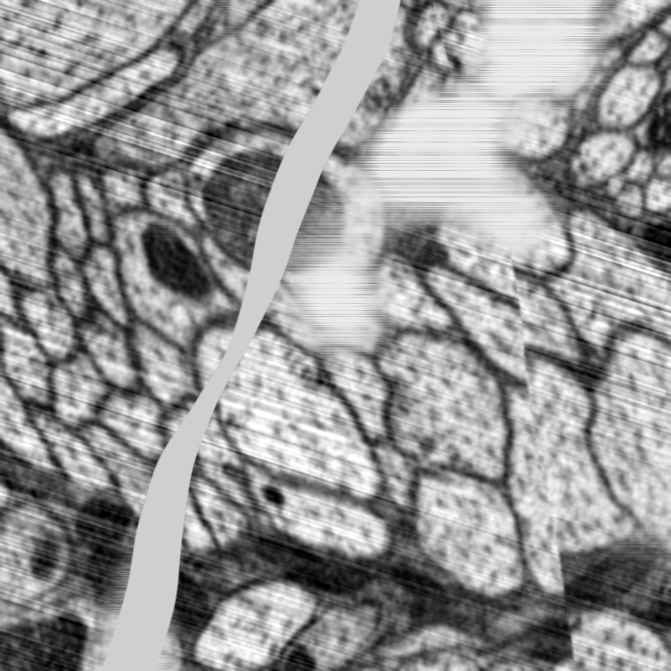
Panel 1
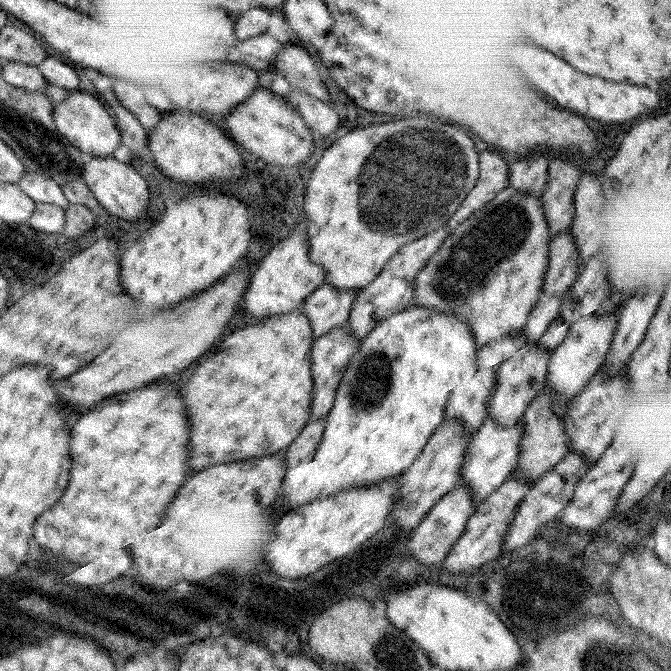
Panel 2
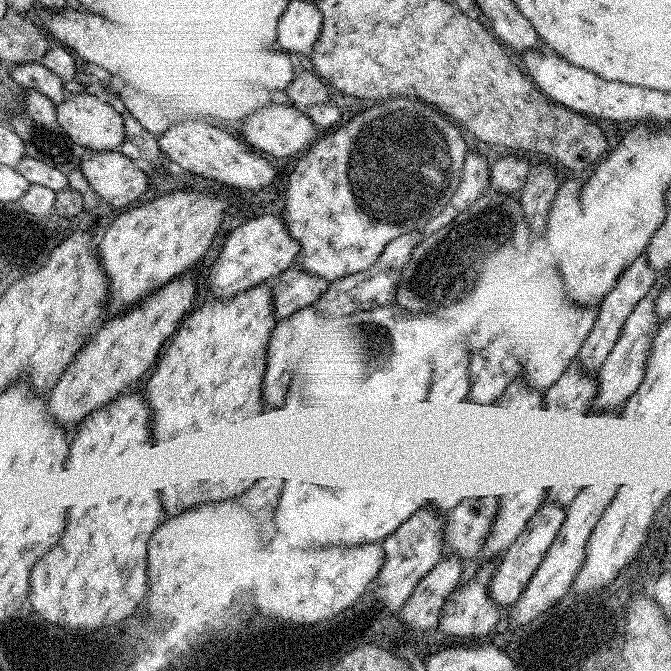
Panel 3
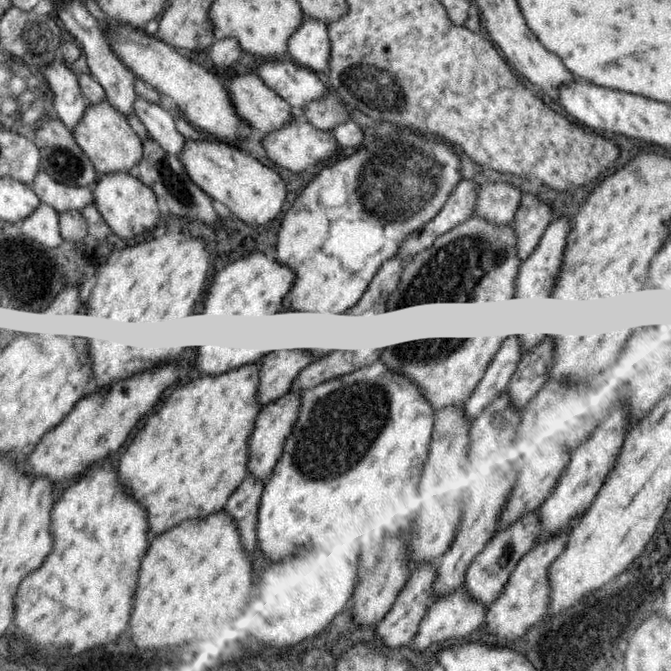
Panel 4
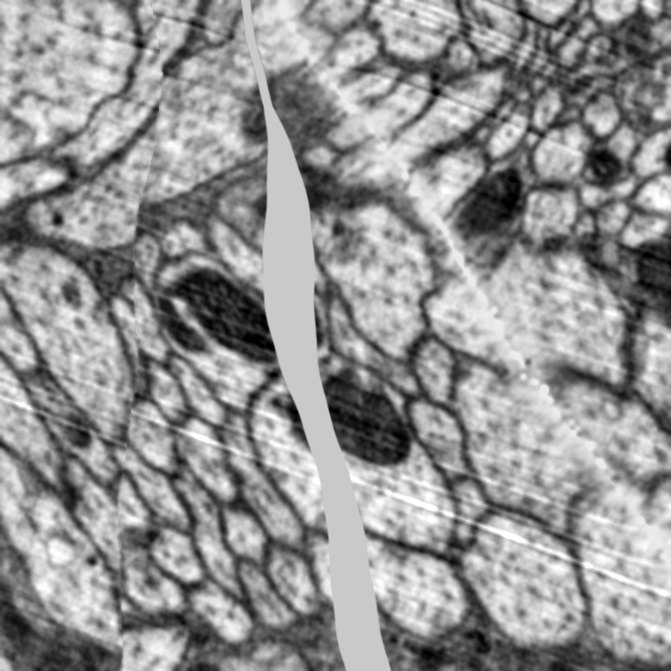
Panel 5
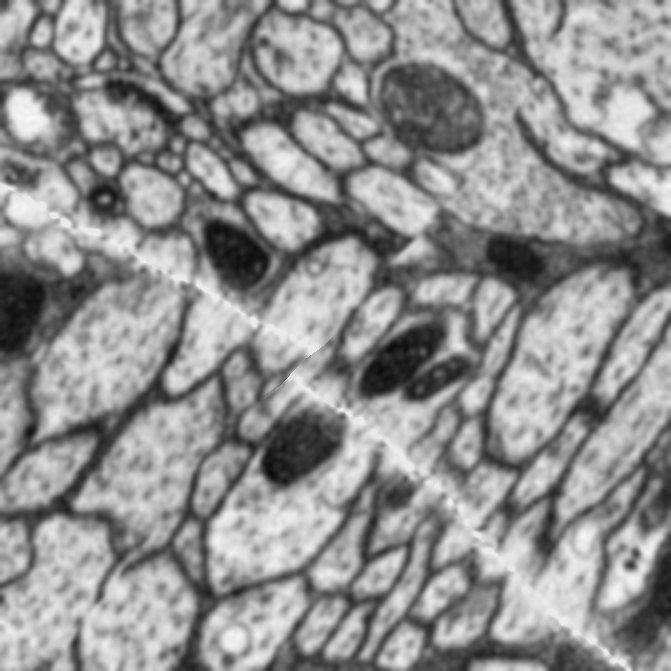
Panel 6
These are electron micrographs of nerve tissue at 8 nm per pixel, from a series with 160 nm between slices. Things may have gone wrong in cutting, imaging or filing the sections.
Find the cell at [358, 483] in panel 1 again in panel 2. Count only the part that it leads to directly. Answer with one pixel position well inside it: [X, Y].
[396, 398]

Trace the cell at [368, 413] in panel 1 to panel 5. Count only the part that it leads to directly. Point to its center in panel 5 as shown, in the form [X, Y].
[439, 432]

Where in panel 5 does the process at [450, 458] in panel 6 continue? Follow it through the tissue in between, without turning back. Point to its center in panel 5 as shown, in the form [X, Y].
[165, 388]

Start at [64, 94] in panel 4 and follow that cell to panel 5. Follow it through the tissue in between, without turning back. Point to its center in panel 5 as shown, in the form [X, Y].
[601, 115]

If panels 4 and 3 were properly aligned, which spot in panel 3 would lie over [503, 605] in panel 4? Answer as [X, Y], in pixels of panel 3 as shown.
[506, 623]

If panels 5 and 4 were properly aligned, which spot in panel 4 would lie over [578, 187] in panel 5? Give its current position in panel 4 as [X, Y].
[109, 199]

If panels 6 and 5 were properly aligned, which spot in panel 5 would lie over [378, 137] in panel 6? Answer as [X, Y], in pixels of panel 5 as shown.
[331, 132]

